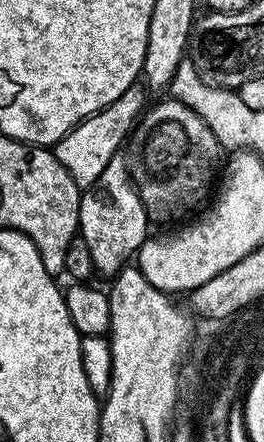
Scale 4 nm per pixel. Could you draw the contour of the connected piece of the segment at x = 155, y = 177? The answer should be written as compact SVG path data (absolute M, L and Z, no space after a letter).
M174 98L166 99L152 108L150 105L130 133L131 183L152 221L182 221L196 211L194 208L203 199L208 199L216 179L215 163L219 160L221 145L212 134L211 128L189 105L180 104Z

